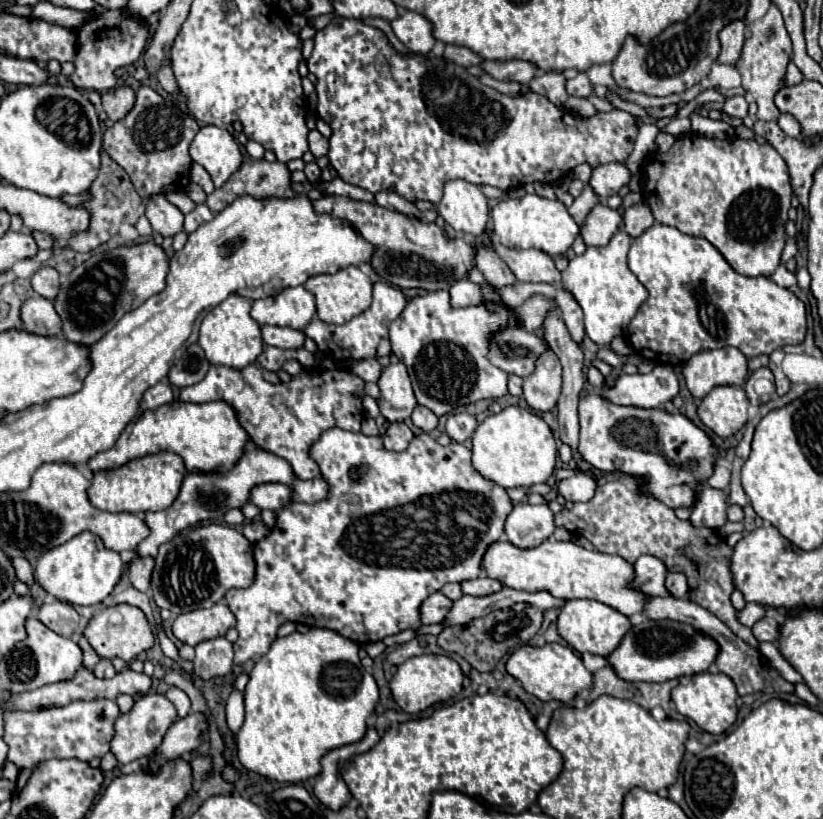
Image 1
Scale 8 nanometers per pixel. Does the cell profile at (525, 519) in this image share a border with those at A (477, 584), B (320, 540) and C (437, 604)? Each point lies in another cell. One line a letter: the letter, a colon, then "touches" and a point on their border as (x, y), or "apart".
A: apart
B: touches (506, 518)
C: apart

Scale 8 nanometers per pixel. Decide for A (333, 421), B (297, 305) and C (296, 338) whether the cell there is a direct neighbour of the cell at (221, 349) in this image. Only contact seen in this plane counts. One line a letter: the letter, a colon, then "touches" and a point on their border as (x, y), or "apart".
A: touches (233, 368)
B: touches (252, 316)
C: touches (262, 336)

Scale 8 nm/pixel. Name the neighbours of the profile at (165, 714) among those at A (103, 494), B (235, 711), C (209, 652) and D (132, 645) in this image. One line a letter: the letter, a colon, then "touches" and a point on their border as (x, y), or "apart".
A: apart
B: apart
C: apart
D: apart

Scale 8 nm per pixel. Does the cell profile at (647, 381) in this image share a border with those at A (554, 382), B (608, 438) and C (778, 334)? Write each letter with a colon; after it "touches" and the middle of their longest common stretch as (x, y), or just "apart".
A: apart
B: touches (625, 405)
C: touches (665, 363)

